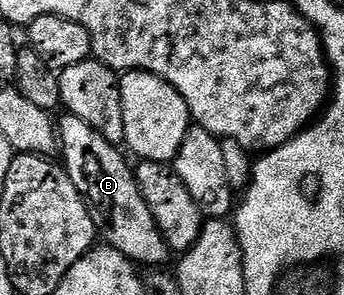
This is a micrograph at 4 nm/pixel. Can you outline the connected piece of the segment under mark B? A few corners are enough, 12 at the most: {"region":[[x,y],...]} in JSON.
{"region":[[69,113],[61,165],[102,241],[166,267],[167,241],[132,163]]}

